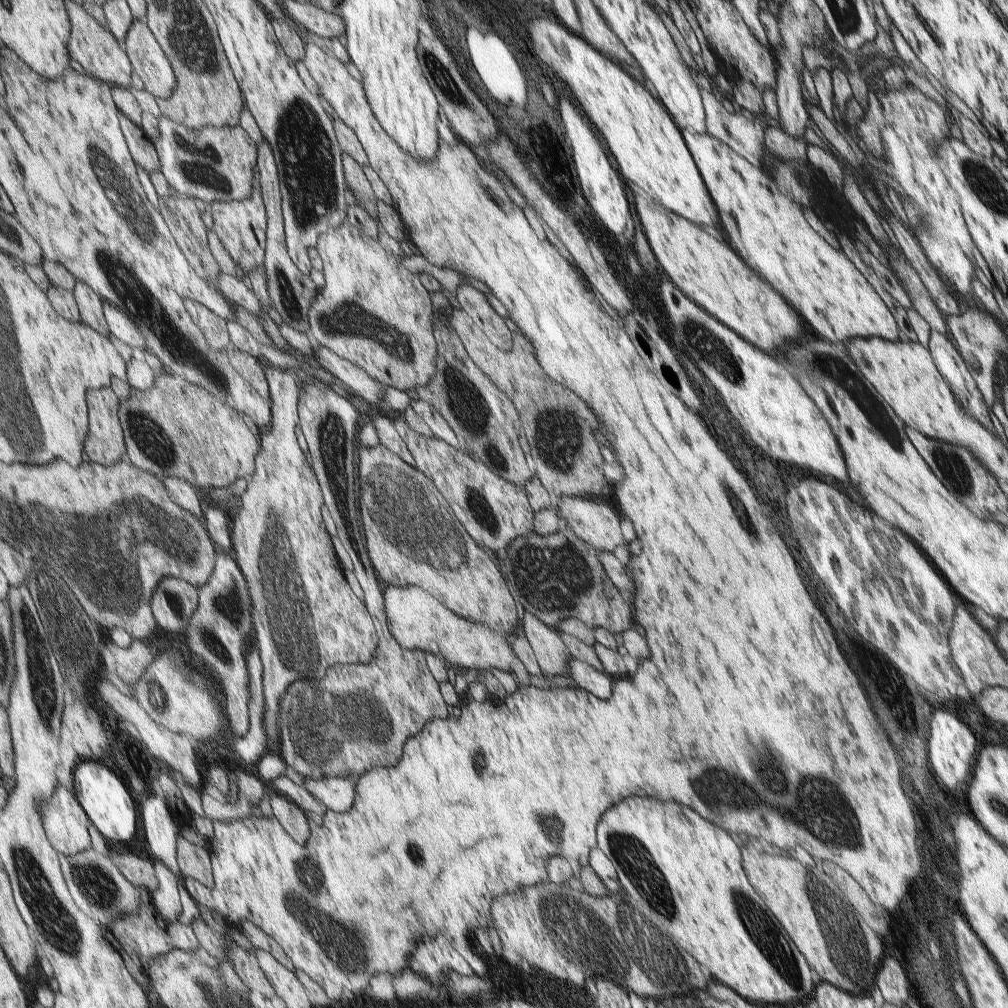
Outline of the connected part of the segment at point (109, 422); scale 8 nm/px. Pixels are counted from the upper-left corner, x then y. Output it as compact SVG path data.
M112 386L88 392L91 427L86 452L92 461L101 465L113 466L127 455L120 399Z

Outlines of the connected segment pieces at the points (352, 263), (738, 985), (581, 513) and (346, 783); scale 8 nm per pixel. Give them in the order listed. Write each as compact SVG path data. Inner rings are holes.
M347 222L334 231L322 234L317 248L325 263L327 286L320 290L310 310L308 334L318 344L346 356L371 378L387 387L406 392L424 387L436 374L436 344L432 338L433 322L430 322L435 311L432 310L430 294L420 284L418 276L404 268L392 253L386 252L378 240Z
M626 798L612 806L602 820L596 829L598 847L616 868L624 890L633 898L633 907L656 922L676 946L706 966L713 980L730 986L748 1002L761 1005L792 1005L786 1000L804 998L812 992L812 972L802 951L750 884L743 868L742 848L722 828L710 824L688 806L650 798Z
M556 498L556 510L565 524L586 544L597 551L612 553L618 546L626 546L620 528L620 513L613 506L584 498Z
M329 775L323 779L305 779L305 788L318 800L323 802L327 808L346 814L355 805L356 783L354 776L344 778Z

